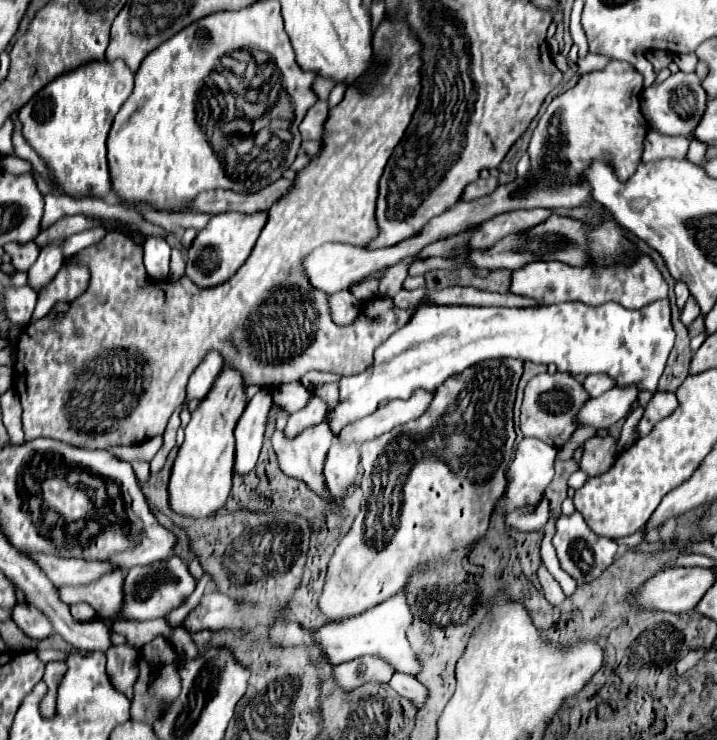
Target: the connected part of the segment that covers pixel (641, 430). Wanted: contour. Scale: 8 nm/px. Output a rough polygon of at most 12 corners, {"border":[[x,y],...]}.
{"border":[[655,392],[637,426],[647,436],[677,408],[673,392]]}

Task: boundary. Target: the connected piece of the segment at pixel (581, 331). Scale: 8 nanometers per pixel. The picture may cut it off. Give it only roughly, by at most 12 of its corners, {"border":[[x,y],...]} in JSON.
{"border":[[669,298],[419,302],[339,382],[333,432],[491,358],[655,392]]}

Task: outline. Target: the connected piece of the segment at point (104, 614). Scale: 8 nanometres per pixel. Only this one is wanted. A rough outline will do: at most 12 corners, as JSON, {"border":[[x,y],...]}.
{"border":[[121,570],[89,586],[61,586],[69,606],[87,602],[101,618],[119,620]]}

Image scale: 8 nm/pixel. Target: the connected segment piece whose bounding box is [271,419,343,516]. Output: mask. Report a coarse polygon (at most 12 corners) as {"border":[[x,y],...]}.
{"border":[[326,419],[271,438],[281,472],[305,482],[341,516],[323,476],[333,432]]}

